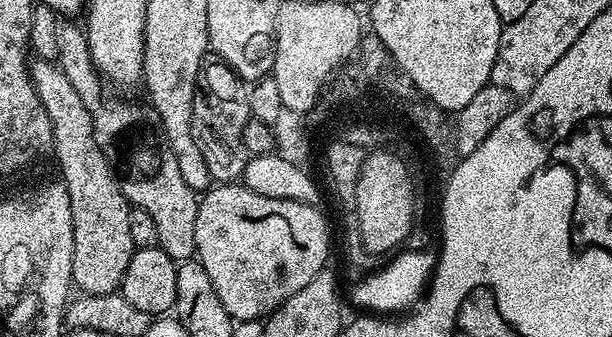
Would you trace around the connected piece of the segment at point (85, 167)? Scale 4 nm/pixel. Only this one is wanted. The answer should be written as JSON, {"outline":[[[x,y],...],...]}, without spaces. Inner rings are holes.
{"outline":[[[35,58],[30,61],[31,81],[41,104],[51,119],[53,126],[53,157],[59,163],[62,183],[67,185],[69,206],[73,218],[73,266],[71,278],[80,293],[109,294],[119,292],[125,270],[129,270],[131,256],[135,253],[133,234],[129,234],[129,214],[132,205],[128,204],[119,189],[111,161],[97,146],[93,118],[81,102],[81,94],[73,90],[69,78],[59,68],[55,60]]]}

